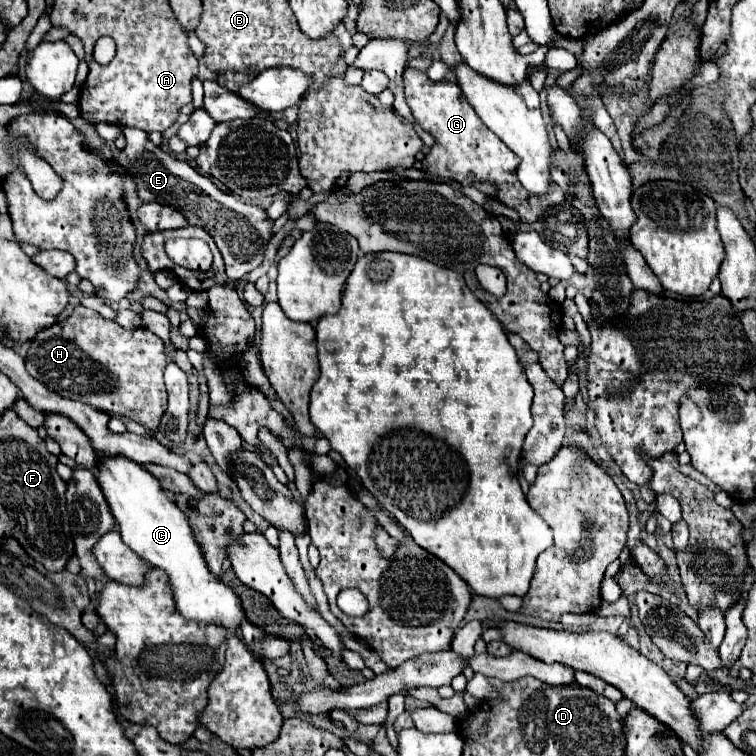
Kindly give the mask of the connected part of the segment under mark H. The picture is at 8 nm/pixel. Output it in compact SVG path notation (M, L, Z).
M84 306L74 308L72 316L68 316L66 322L54 324L52 328L38 332L26 356L26 368L30 376L46 384L52 392L58 392L60 396L70 400L90 404L104 412L116 412L120 416L132 418L150 430L158 428L160 418L166 412L168 398L166 398L166 386L162 378L166 368L164 342L148 328L126 330L118 322L106 320L98 312Z

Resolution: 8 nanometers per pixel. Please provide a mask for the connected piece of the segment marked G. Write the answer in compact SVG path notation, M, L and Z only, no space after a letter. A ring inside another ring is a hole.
M406 68L404 72L404 96L406 102L418 120L418 124L434 136L434 146L422 160L422 170L432 176L442 176L460 182L462 186L474 186L488 198L496 198L498 202L514 208L520 214L520 220L532 224L538 216L548 208L556 206L564 200L564 192L550 182L550 192L542 196L530 196L526 188L518 182L516 168L518 156L494 134L490 132L484 122L478 118L474 108L462 98L462 90L454 82L436 82L432 84L426 72L418 72Z

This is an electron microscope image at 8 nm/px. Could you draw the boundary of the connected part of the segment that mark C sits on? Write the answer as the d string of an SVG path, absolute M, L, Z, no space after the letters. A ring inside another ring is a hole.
M100 456L102 460L102 468L98 468L98 474L96 474L96 480L108 500L108 506L110 506L110 512L114 516L114 520L118 522L120 526L120 534L122 534L122 540L142 558L146 560L148 564L156 566L156 568L162 568L168 578L170 578L170 584L172 584L172 590L174 590L174 598L176 598L176 606L178 606L178 612L188 618L188 620L198 620L198 622L216 622L220 626L224 626L226 630L238 630L240 628L240 622L244 620L244 612L242 612L242 604L240 604L240 598L216 576L212 576L212 572L208 570L206 562L204 562L204 556L202 556L202 550L200 546L194 542L194 536L190 532L190 524L186 520L186 516L180 512L180 508L168 500L168 496L164 494L162 486L160 486L160 480L154 478L154 474L150 474L146 468L142 468L140 464L136 464L134 460L130 462L130 458L124 458L124 456Z

